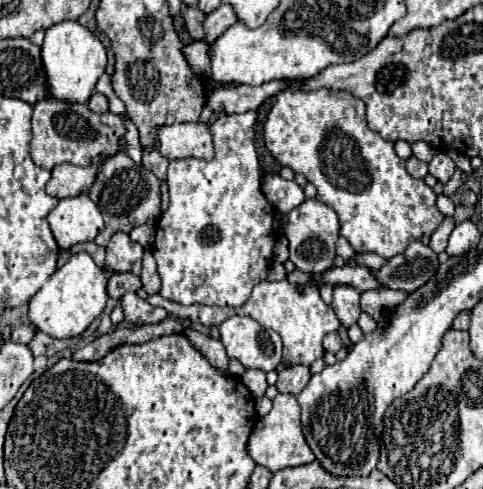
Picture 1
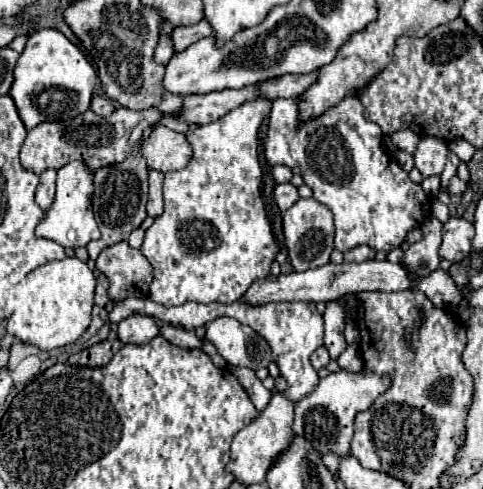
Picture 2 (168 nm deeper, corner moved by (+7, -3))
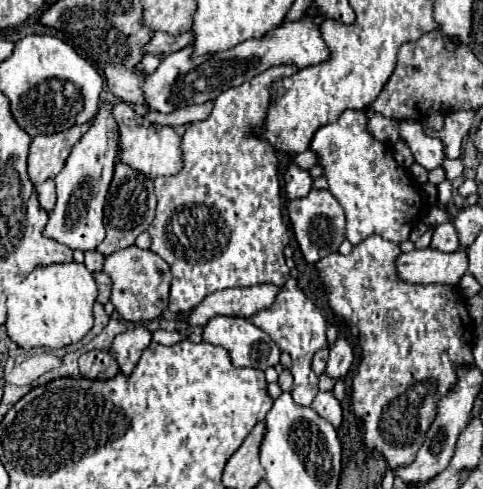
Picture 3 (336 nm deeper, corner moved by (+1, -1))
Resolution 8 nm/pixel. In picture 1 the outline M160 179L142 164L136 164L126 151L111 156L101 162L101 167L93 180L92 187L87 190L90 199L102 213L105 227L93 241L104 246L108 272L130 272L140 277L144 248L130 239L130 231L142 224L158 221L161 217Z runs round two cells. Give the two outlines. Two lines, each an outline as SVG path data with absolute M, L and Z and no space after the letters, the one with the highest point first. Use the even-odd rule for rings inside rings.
M126 151L111 156L101 162L101 167L93 180L92 187L87 190L90 199L102 213L105 227L93 241L98 246L107 246L116 232L130 233L142 224L158 221L161 217L160 179L142 164L136 164Z
M116 232L105 248L108 272L130 272L140 277L145 249L141 244L133 242L129 233Z

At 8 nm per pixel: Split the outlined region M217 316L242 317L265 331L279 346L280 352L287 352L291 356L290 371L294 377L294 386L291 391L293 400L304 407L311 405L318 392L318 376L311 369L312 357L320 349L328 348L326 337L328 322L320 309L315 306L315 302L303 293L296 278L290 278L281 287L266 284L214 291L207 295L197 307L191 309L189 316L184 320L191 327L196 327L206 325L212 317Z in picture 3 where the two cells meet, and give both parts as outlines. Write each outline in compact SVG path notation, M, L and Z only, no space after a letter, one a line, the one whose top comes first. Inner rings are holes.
M290 278L281 286L273 305L268 309L259 311L253 318L250 318L250 321L273 339L273 342L279 346L280 352L287 352L291 356L292 366L290 371L292 377L294 377L291 396L298 405L310 406L318 392L318 376L311 369L312 357L320 349L328 348L326 337L328 322L326 317L315 306L315 302L303 293L297 279Z
M253 285L252 287L222 289L210 293L184 320L191 327L204 326L212 317L242 317L250 320L263 309L273 305L281 287Z

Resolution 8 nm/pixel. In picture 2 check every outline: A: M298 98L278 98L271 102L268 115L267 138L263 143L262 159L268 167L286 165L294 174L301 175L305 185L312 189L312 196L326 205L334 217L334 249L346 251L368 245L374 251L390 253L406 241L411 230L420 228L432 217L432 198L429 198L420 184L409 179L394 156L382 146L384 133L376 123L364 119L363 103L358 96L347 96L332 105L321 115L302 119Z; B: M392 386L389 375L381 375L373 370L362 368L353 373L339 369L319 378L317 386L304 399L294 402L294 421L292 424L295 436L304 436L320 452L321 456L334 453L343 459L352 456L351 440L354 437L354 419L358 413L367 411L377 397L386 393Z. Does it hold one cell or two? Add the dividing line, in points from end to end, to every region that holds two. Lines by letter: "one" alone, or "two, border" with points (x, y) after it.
A: one
B: one

